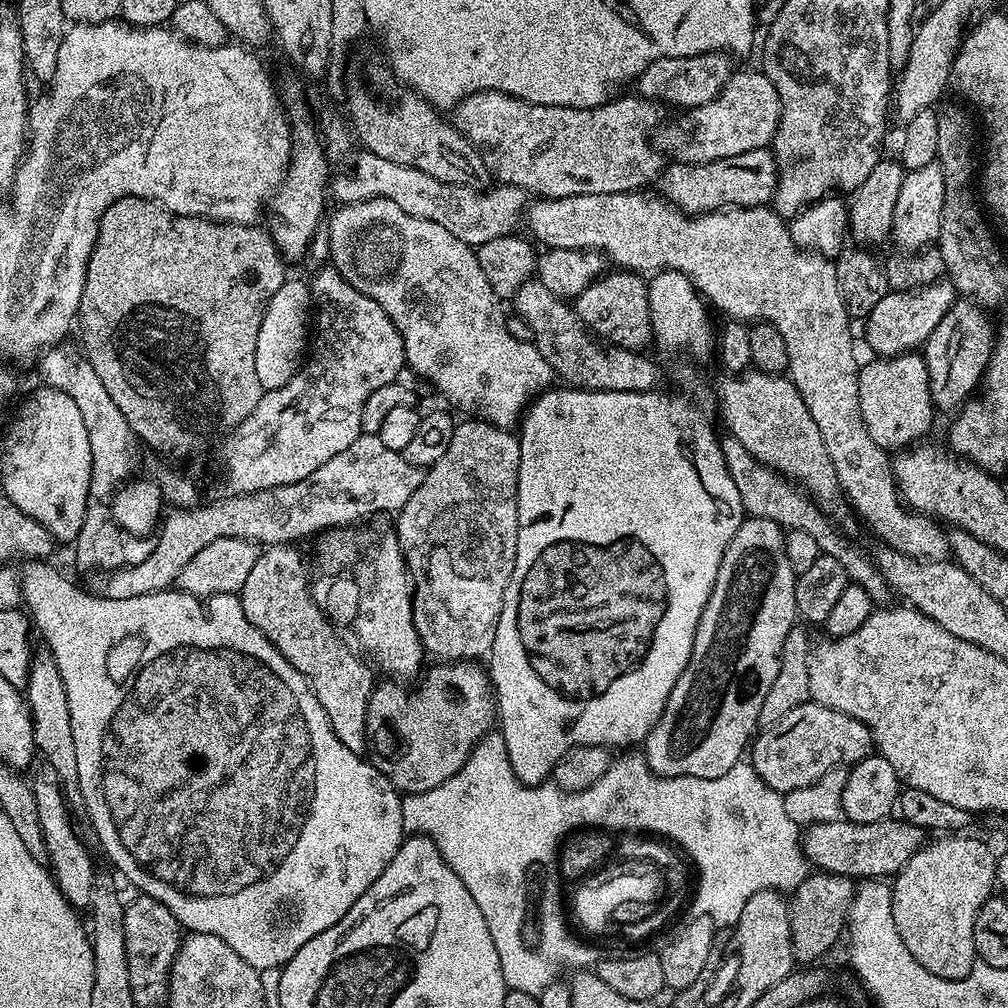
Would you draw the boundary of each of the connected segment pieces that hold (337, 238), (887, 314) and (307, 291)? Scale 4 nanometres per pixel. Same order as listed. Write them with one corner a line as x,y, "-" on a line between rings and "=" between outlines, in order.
370,198
366,202
340,204
337,209
332,216
332,221
330,221
330,216
326,224
328,252
332,255
331,267
337,268
342,274
342,278
346,278
346,282
350,282
350,286
354,286
362,294
374,298
374,302
378,302
378,306
382,306
382,310
386,310
386,314
390,314
390,320
394,322
398,334
404,339
404,358
407,367
413,368
422,379
429,380
450,403
465,408
468,411
465,413
475,414
493,424
495,428
515,429
528,405
541,392
553,387
554,373
550,362
546,362
546,358
542,358
542,354
536,349
535,344
512,338
509,331
506,330
504,325
506,312
500,309
502,301
499,296
494,294
494,290
490,290
490,282
486,282
486,274
482,274
482,266
478,266
478,258
473,245
454,238
454,234
450,234
450,230
444,229
443,226
438,226
438,222
426,222
426,218
414,218
414,214
406,214
406,210
402,210
402,206
398,206
398,202
386,198
=
941,278
934,284
927,284
921,288
915,288
912,292
884,293
882,302
870,310
870,314
863,321
864,340
873,348
875,355
880,358
900,356
903,352
919,349
926,342
930,330
942,322
946,310
956,303
958,293
951,280
=
285,279
284,284
278,286
278,294
270,298
262,318
262,330
258,330
258,346
254,354
254,370
258,370
258,382
264,389
286,386
286,382
290,382
299,370
310,340
310,313
313,308
312,290
305,281
303,284
300,280

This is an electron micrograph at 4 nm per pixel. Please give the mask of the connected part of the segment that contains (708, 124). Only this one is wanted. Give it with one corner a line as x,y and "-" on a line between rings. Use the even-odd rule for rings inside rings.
736,70
733,71
726,86
714,99
697,108
687,109
685,116
688,117
681,122
680,128
678,125
672,124
669,128
661,127
655,133
654,140
661,153
673,152
676,155
673,157
677,161
686,164
705,164
706,162
714,162
718,158
734,158
738,154
746,154
750,150
768,148
771,145
780,121
778,90
774,86
774,82
770,82
770,78
764,76
763,71
740,72
740,70

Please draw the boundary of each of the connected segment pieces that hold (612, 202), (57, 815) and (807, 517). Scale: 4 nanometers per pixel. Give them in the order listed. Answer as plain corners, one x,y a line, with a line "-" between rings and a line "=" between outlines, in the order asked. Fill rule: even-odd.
643,191
635,192
619,192
618,194
582,194
581,196
554,196
551,198
536,198
527,205
526,208
526,228
533,232
531,235
544,243
548,248
583,248
585,250
595,250
601,254
607,254
607,257
613,260
613,265
619,266
624,270
631,270
637,274
651,273
653,270
671,270
673,272
681,272
686,274
696,285
697,289
713,305
717,304
722,311
736,322
767,322
774,326
774,330
778,330
778,334
782,334
783,341
786,342
786,354
788,355
788,370
787,375
790,377
793,386
798,390
798,394
802,394
802,398
806,402
806,410
810,410
811,416
814,417
814,423
818,426
818,431
822,434
822,442
826,442
826,454
830,454
830,462
836,471
836,477
840,483
841,493
852,503
852,508
881,536
883,543
889,548
898,550
902,554
912,556
915,560
946,560
949,559
950,549
948,547
948,538
945,531
940,530
941,525
935,519
929,518
919,512
909,510
901,495
900,490
896,486
896,476
892,473
892,460
889,453
885,449
879,448
870,438
870,434
866,434
866,426
862,422
862,410
858,410
858,363
856,364
856,356
852,353
852,328
850,317
844,299
840,293
838,286
838,278
836,277
835,263
827,256
821,256
811,250
805,251
792,238
792,229
786,223
785,217
768,206
758,208
722,208
719,212
701,212
699,214
689,214
683,212
681,208
675,208
669,200
664,199
659,194
651,194
652,196
643,196
=
59,783
32,784
38,806
38,822
42,822
42,830
46,838
46,850
48,851
48,864
53,880
60,888
60,893
68,899
68,903
77,910
87,909
92,903
92,891
94,890
94,878
97,865
92,865
92,856
88,853
86,845
80,841
76,828
72,825
70,805
64,795
64,789
=
730,434
725,435
720,442
720,449
724,455
724,461
728,467
730,478
734,478
734,486
738,486
738,498
742,498
742,506
748,516
758,518
770,518
770,522
780,525
785,530
806,530
814,542
818,542
821,553
825,556
838,558
838,562
844,568
851,583
857,584
877,605
884,606
889,603
890,589
882,578
882,574
876,568
873,557
864,552
859,552
852,544
840,540
838,533
832,529
832,524
827,515
821,512
816,501
805,494
797,485
787,481
779,472
760,464

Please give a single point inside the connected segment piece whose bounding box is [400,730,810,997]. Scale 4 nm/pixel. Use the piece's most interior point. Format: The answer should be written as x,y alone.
499,835

